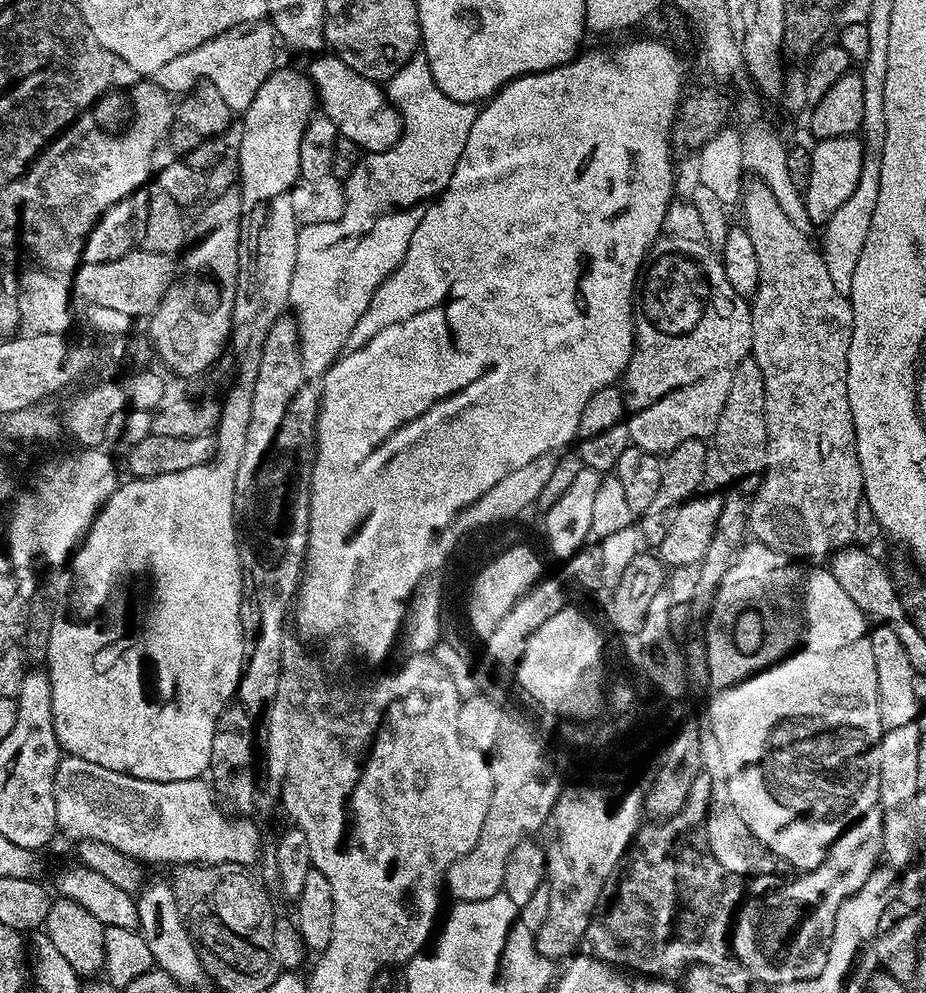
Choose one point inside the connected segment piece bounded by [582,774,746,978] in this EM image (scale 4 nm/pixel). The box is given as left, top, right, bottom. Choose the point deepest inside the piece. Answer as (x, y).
(670, 904)

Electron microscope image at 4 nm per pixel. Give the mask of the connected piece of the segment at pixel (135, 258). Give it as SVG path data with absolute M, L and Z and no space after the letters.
M129 250L117 260L81 264L71 277L70 288L77 301L85 300L88 304L96 304L97 309L113 308L133 318L148 318L172 285L172 260L171 255L163 252Z

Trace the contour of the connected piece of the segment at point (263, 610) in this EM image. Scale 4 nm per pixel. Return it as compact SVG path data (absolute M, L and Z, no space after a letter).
M291 315L279 316L270 326L270 334L266 334L266 342L262 350L262 362L258 366L258 378L254 382L254 402L250 410L250 430L246 434L244 443L238 452L236 462L236 481L234 482L234 514L236 515L236 545L240 551L240 585L242 598L240 599L240 625L242 626L242 642L244 643L244 669L240 675L238 689L239 707L248 711L248 715L256 718L258 714L267 713L272 705L274 694L278 694L278 678L282 670L282 642L286 635L284 618L289 617L290 605L296 595L300 574L304 567L304 554L308 551L308 493L312 483L312 462L314 459L314 445L316 442L316 413L318 411L318 392L313 381L308 379L306 370L302 370L302 354L300 353L300 331L295 319Z

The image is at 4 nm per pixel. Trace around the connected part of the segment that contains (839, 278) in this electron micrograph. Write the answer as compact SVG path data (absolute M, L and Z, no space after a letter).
M876 154L864 157L862 174L858 178L858 186L854 186L854 194L838 206L838 210L830 217L824 232L822 255L826 262L826 270L830 270L830 278L834 286L845 294L851 293L854 282L854 270L858 267L858 258L862 258L862 246L866 246L866 234L870 234L870 221L874 219L874 206L878 206L878 186L880 185L880 158Z

